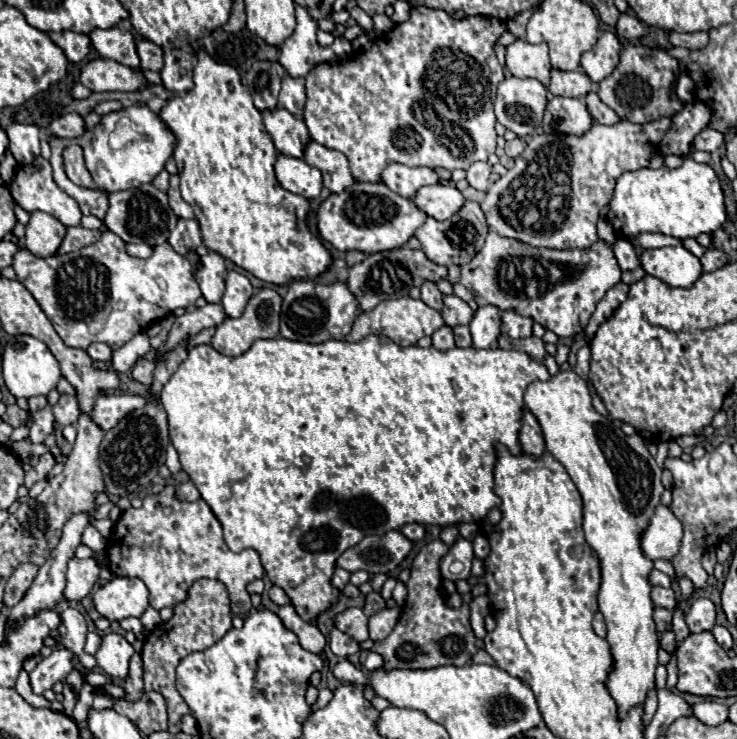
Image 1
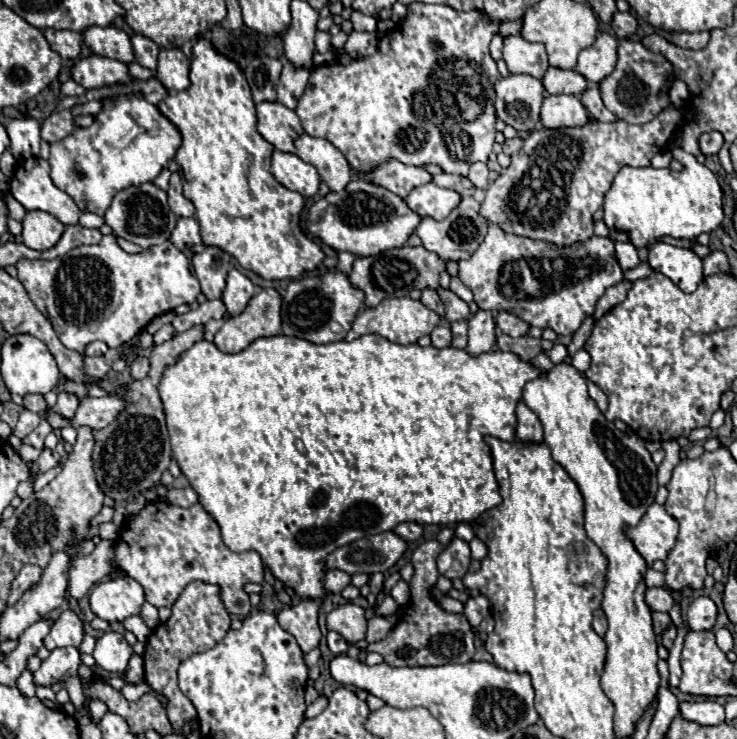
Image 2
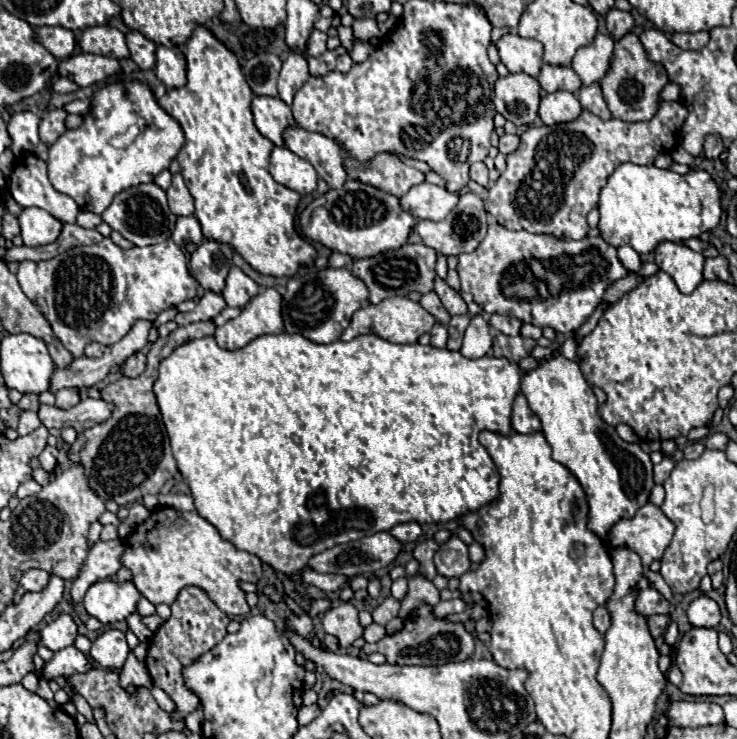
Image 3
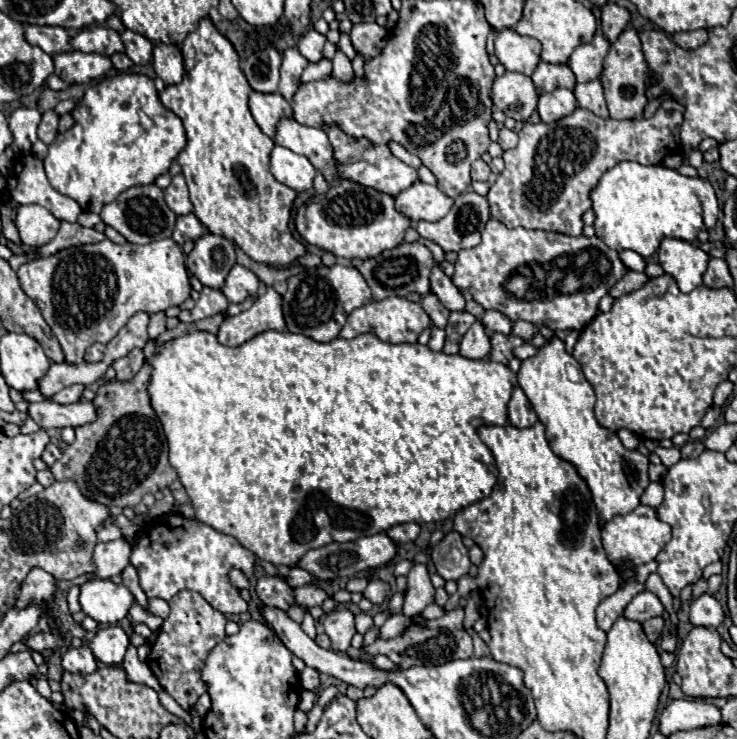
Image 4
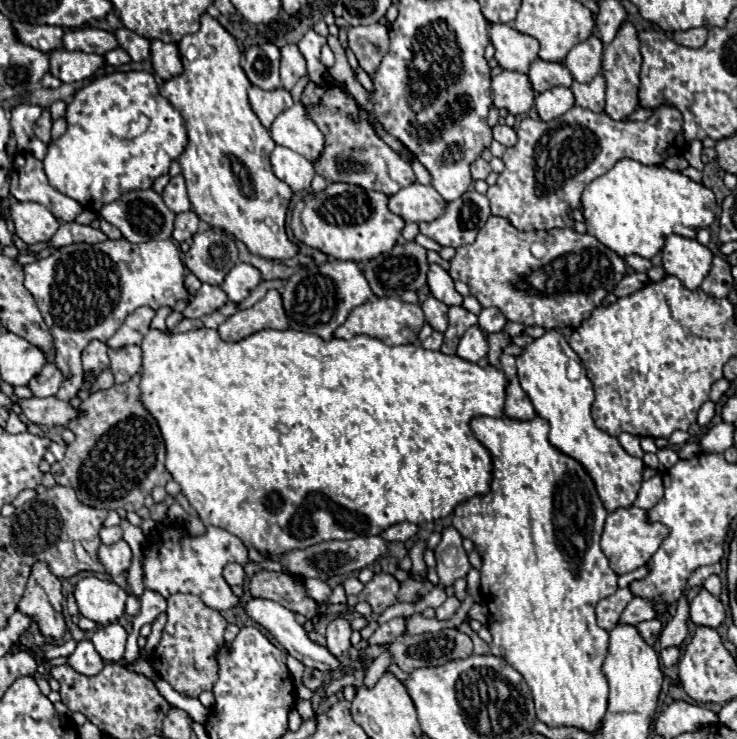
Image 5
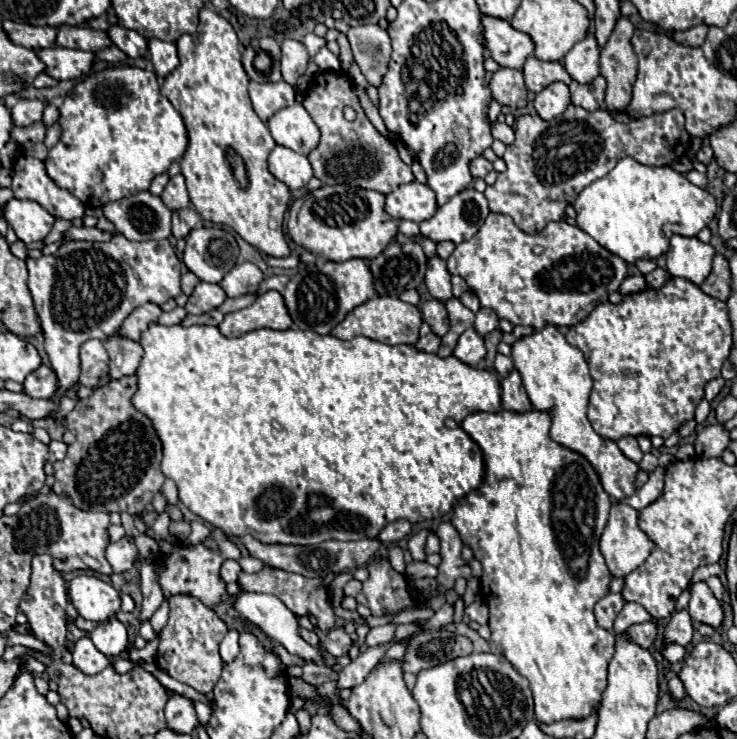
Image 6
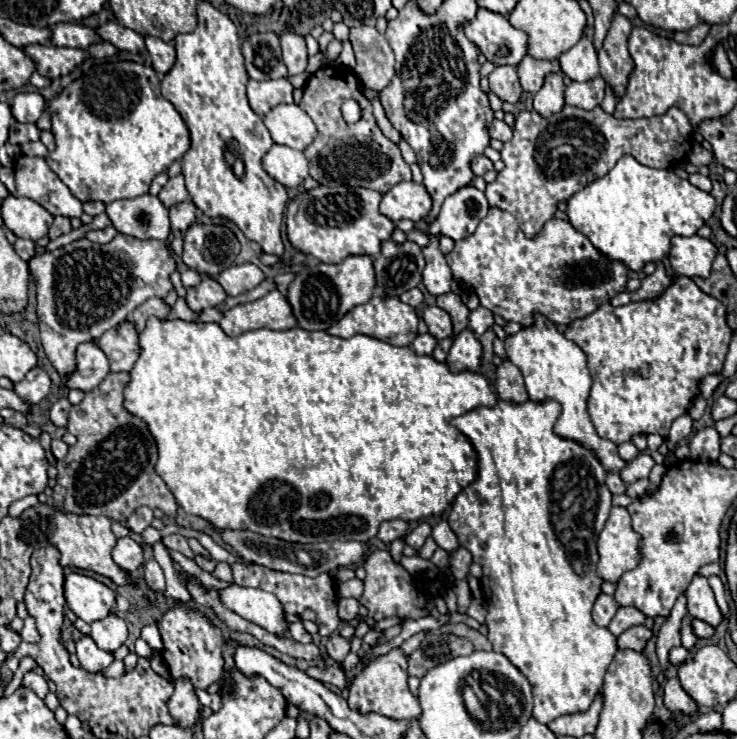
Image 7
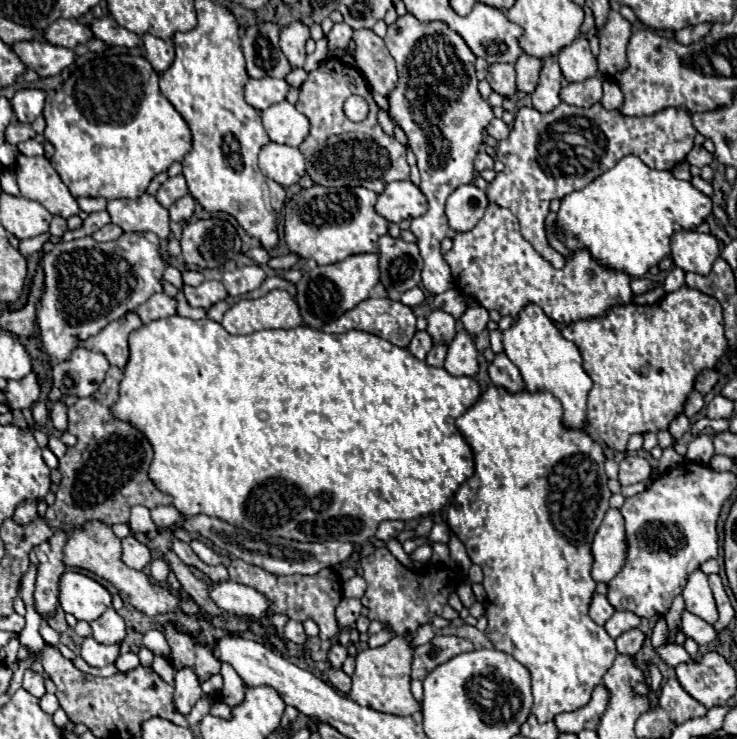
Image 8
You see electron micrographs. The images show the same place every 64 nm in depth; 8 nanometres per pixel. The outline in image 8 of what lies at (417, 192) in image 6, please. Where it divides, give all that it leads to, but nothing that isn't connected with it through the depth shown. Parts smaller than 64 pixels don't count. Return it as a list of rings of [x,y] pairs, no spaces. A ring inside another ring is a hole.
[[[410,180],[390,182],[376,202],[376,212],[384,216],[388,222],[396,224],[400,220],[414,220],[416,216],[422,216],[426,210],[428,210],[426,196]]]

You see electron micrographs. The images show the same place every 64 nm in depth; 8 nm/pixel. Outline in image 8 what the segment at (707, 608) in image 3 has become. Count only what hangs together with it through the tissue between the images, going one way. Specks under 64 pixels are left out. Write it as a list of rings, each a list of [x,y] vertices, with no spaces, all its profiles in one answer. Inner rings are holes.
[[[696,570],[696,572],[690,574],[682,596],[684,596],[688,612],[700,616],[702,620],[706,620],[710,624],[718,622],[716,602],[714,602],[712,590],[708,586],[708,576],[702,570]]]

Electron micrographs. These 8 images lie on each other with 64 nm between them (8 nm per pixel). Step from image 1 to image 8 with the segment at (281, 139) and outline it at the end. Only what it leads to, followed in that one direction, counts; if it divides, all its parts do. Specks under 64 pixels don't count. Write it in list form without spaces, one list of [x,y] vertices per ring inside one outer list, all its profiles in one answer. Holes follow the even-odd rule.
[[[264,78],[264,80],[248,80],[244,86],[244,96],[250,106],[254,106],[258,112],[270,108],[272,104],[278,104],[286,100],[288,96],[288,82],[276,80],[276,78]]]

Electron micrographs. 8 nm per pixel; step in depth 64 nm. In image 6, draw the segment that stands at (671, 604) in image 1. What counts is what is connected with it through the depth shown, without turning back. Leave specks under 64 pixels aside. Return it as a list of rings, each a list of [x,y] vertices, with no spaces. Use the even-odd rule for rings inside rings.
[[[628,602],[622,608],[622,612],[618,614],[618,618],[614,620],[614,632],[624,632],[632,624],[640,624],[640,622],[648,622],[648,620],[652,620],[652,616],[648,616],[648,612],[644,612],[644,608],[640,608],[640,604]]]

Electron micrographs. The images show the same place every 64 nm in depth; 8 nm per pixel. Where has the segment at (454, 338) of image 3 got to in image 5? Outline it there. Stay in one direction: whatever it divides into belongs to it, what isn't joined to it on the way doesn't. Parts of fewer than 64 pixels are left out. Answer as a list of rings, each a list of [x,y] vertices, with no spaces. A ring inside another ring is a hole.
[[[462,306],[450,308],[448,318],[450,318],[450,324],[448,324],[448,330],[444,332],[444,344],[442,344],[440,350],[444,354],[456,354],[460,338],[464,336],[464,332],[470,326],[474,326],[478,322],[478,318],[472,312],[468,312],[466,308],[462,308]]]

